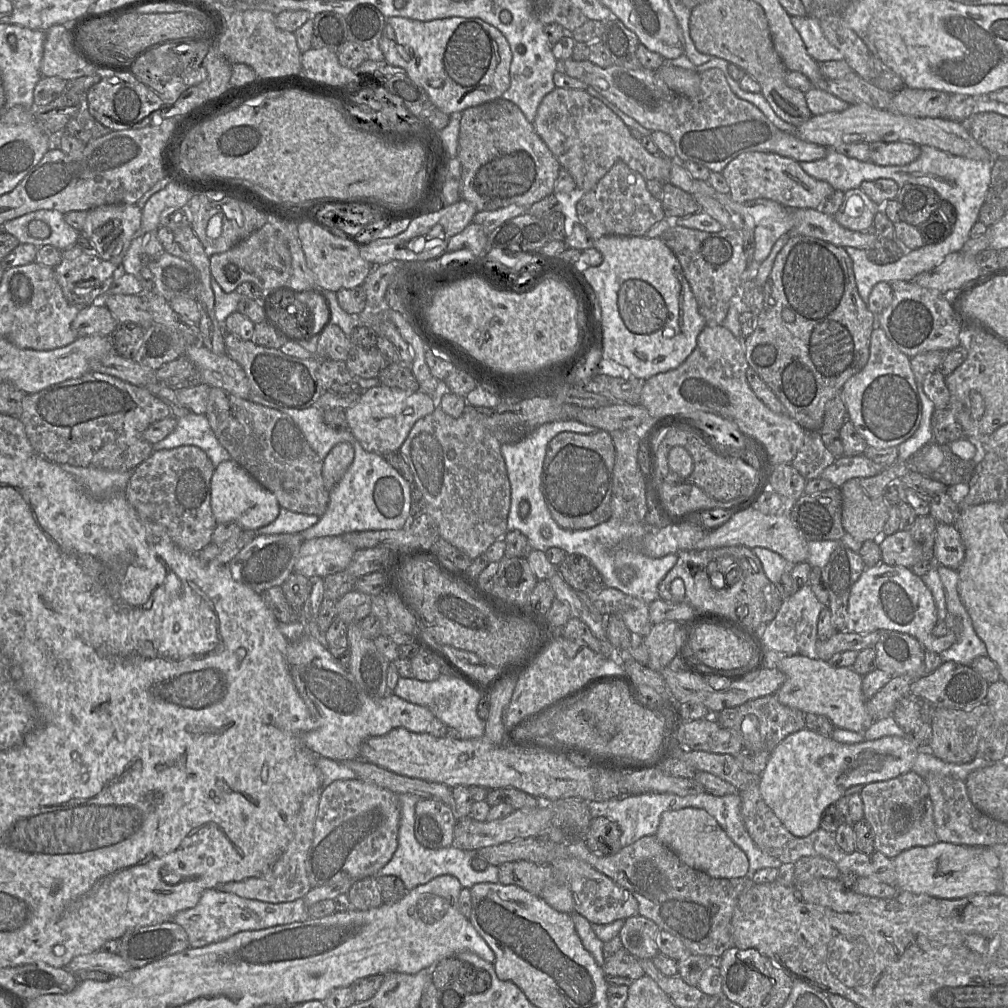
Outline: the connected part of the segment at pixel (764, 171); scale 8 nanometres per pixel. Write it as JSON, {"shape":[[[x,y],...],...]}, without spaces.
{"shape":[[[768,152],[742,153],[730,161],[721,174],[729,186],[731,199],[737,203],[767,199],[789,210],[818,209],[821,202],[835,191],[827,182],[808,175],[797,161]]]}

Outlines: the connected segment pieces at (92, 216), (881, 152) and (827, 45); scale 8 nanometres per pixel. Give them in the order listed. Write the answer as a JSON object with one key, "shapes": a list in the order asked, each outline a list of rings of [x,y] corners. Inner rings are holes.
{"shapes":[[[[110,204],[88,211],[80,234],[95,245],[98,256],[121,267],[134,236],[141,228],[142,210],[135,204]]],[[[877,141],[869,144],[870,162],[879,166],[903,166],[916,160],[921,147],[911,142]]],[[[810,15],[791,16],[790,22],[799,33],[807,53],[817,63],[844,59],[844,54],[824,36],[819,19]]]]}

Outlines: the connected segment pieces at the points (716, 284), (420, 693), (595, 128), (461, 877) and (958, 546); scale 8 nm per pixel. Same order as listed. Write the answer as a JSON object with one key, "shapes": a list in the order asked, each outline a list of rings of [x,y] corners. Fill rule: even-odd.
{"shapes":[[[[675,225],[659,238],[678,259],[706,325],[722,325],[732,298],[740,292],[741,276],[748,267],[738,226],[722,228],[719,232],[710,233]]],[[[448,671],[433,681],[421,681],[416,678],[399,677],[393,694],[420,706],[428,708],[460,739],[478,739],[485,734],[485,721],[477,714],[477,706],[487,688],[468,681],[467,679]]],[[[555,87],[542,99],[533,126],[561,168],[572,176],[576,188],[584,193],[592,190],[619,161],[638,172],[646,181],[669,183],[672,160],[650,154],[632,137],[630,128],[621,118],[585,90]]],[[[402,793],[397,795],[400,806],[400,821],[398,829],[398,846],[390,861],[377,873],[375,877],[382,875],[393,875],[399,877],[408,891],[415,887],[426,884],[431,879],[440,875],[451,875],[456,877],[462,887],[471,888],[482,882],[498,883],[498,866],[488,864],[482,871],[476,871],[471,866],[471,853],[454,846],[429,849],[422,846],[416,839],[414,833],[415,806],[421,799],[416,794]]],[[[938,523],[936,527],[934,560],[957,570],[965,558],[965,545],[959,531],[952,524]]]]}

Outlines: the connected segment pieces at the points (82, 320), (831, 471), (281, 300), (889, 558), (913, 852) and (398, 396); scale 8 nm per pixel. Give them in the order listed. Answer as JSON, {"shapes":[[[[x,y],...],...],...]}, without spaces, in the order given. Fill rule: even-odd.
{"shapes":[[[[94,303],[80,308],[72,322],[77,337],[99,335],[109,337],[118,325],[118,321],[102,303]]],[[[864,455],[843,456],[826,467],[820,478],[830,481],[834,487],[841,487],[846,481],[857,477],[872,477],[881,473],[885,468],[873,462]]],[[[285,286],[266,292],[261,302],[265,309],[266,321],[292,342],[318,335],[328,321],[327,303],[319,294],[308,294],[306,291],[294,292]]],[[[899,530],[879,538],[882,562],[893,566],[910,568],[923,559],[923,552],[907,530]]],[[[939,841],[931,846],[907,849],[892,860],[897,873],[896,887],[901,891],[959,899],[976,894],[995,894],[1000,889],[1000,862],[990,847]]],[[[380,384],[369,388],[359,401],[345,410],[348,429],[364,450],[377,455],[398,452],[413,425],[435,410],[433,398],[422,392],[408,392]]]]}

